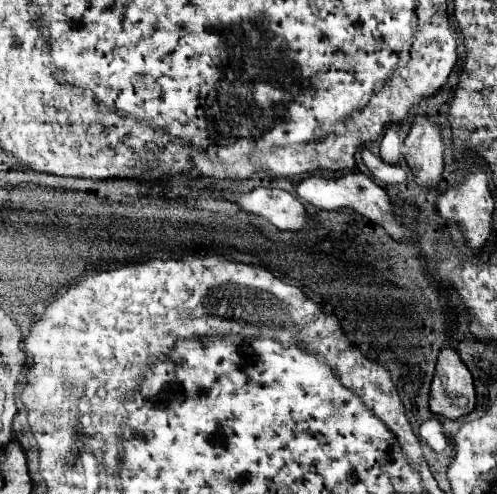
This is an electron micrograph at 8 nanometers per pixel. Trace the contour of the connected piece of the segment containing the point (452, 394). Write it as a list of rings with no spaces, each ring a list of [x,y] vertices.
[[[443,345],[439,353],[429,407],[435,415],[447,419],[459,419],[475,409],[473,377],[451,345]]]

